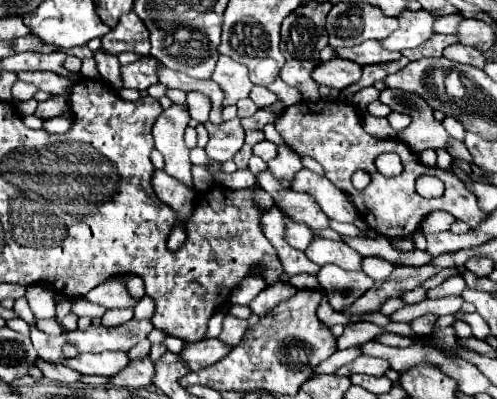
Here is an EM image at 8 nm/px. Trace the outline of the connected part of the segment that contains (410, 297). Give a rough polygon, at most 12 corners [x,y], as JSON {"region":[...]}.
{"region":[[415,287],[401,293],[401,301],[419,303],[425,299],[425,289]]}

